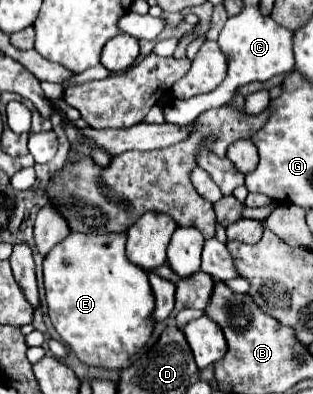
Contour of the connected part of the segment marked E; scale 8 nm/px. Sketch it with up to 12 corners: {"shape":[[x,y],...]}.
{"shape":[[71,232],[43,262],[49,318],[91,366],[149,340],[125,234]]}

